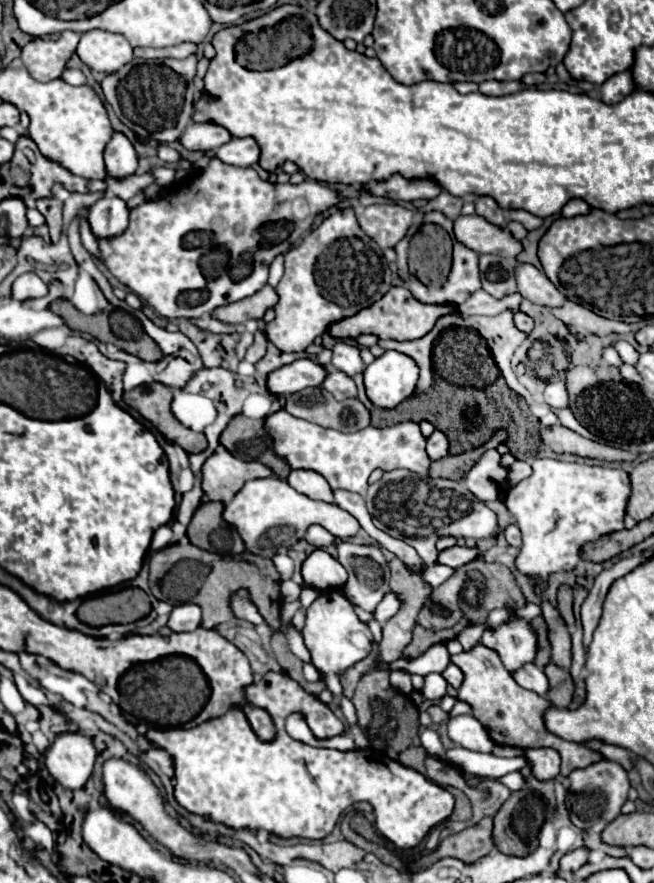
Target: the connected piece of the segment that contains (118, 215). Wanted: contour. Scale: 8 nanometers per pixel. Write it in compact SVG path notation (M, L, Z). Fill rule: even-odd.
M102 197L88 209L88 225L98 239L122 235L128 227L128 207L118 197Z

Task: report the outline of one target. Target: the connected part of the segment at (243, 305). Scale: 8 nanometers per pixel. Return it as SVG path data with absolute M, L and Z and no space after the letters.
M264 285L260 291L256 291L246 299L218 307L214 311L214 317L220 319L222 323L238 325L238 323L246 323L248 319L262 319L264 311L274 307L274 303L278 303L276 291L270 285Z

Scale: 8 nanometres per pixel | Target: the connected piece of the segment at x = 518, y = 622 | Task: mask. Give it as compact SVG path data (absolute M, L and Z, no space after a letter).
M514 619L506 625L498 625L482 633L486 647L494 649L508 671L534 661L536 635L524 619Z

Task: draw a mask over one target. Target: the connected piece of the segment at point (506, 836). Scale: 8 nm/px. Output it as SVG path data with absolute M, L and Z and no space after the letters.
M522 789L522 791L514 791L506 801L504 805L498 809L498 813L494 815L494 829L492 829L492 839L494 839L494 845L500 853L504 855L514 855L514 857L526 857L528 855L528 847L522 843L522 839L512 831L510 827L510 815L512 815L512 809L518 805L518 801L526 795L528 791Z

